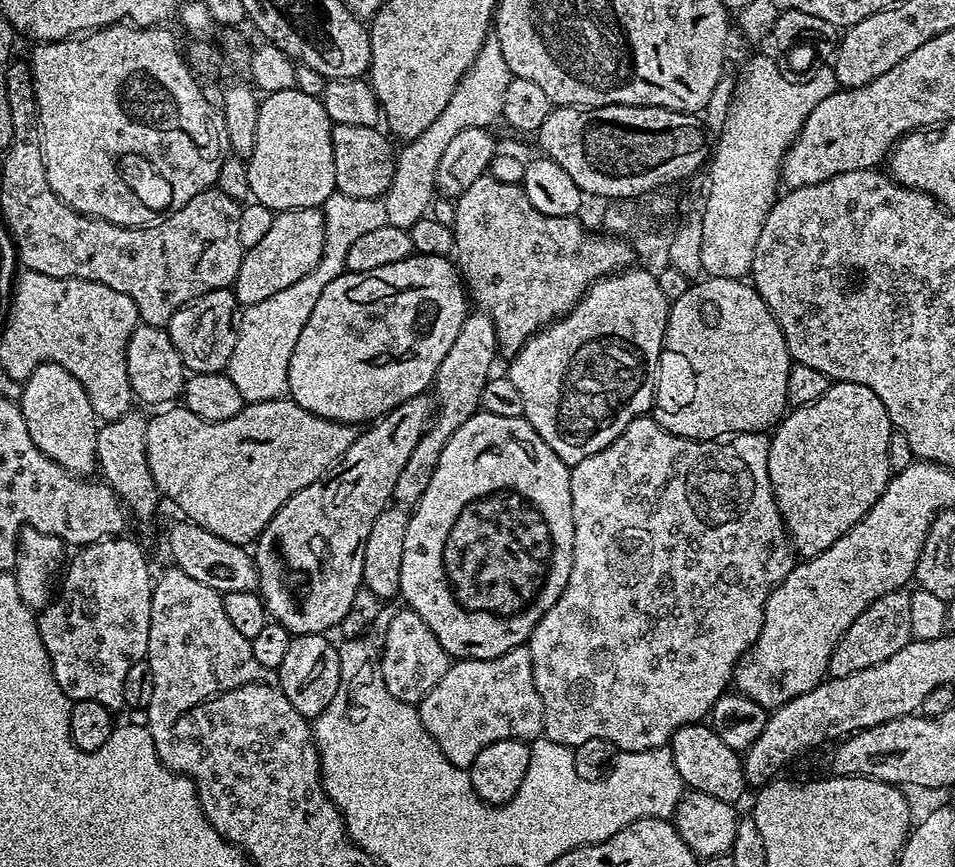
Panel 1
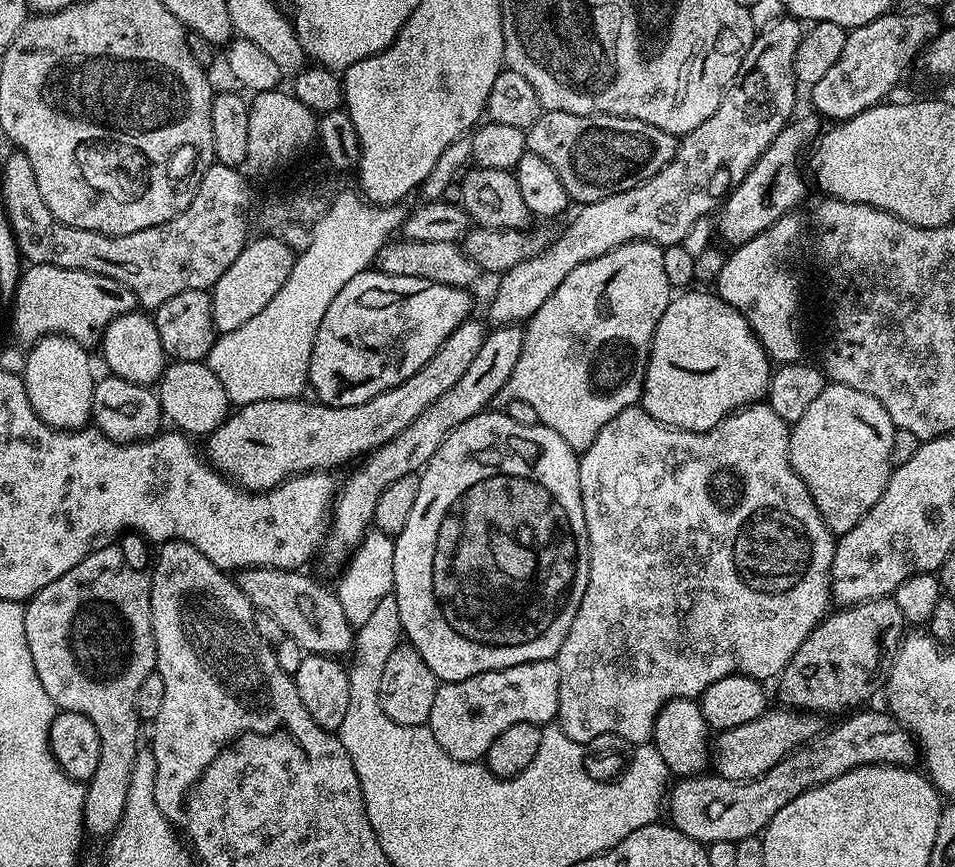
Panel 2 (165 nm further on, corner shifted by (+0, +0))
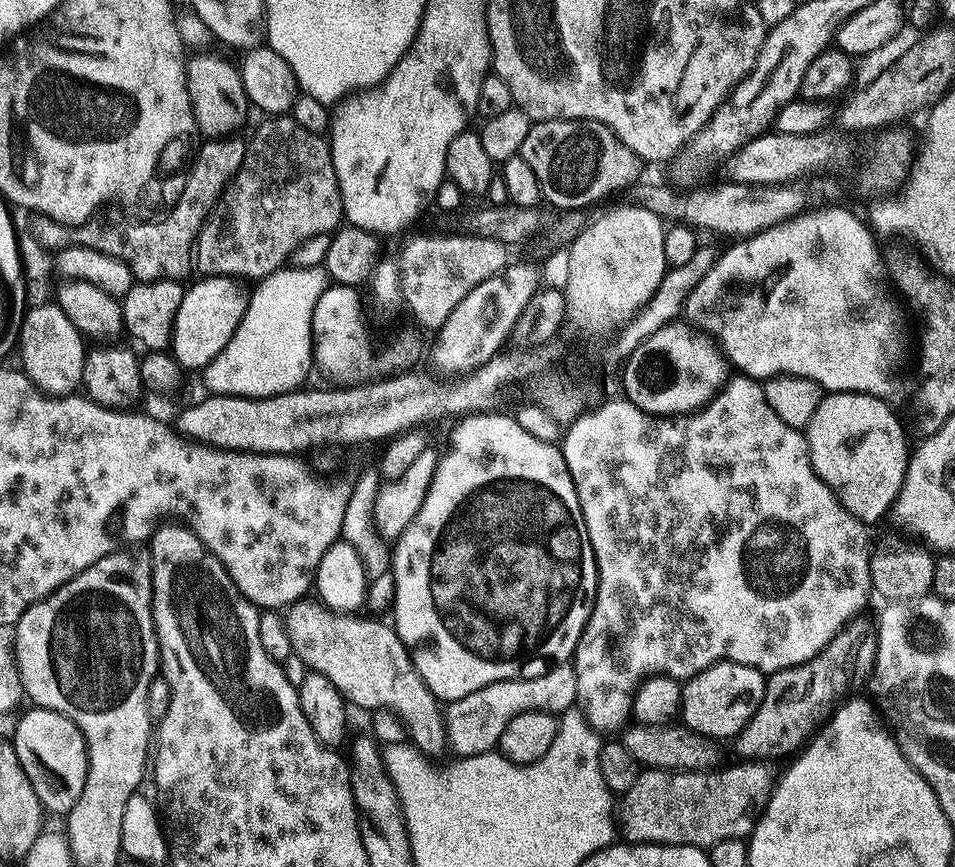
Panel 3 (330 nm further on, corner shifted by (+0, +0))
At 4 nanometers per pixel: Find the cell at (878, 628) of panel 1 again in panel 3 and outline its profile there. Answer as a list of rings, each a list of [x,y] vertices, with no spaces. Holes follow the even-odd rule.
[[[861,614],[849,620],[843,630],[814,658],[793,668],[771,673],[767,677],[764,685],[764,697],[758,710],[752,715],[750,722],[746,722],[746,726],[734,737],[736,752],[740,755],[737,757],[748,762],[768,762],[771,761],[771,756],[790,755],[789,757],[791,757],[793,753],[807,745],[817,729],[831,720],[832,713],[851,693],[848,691],[855,684],[863,685],[869,679],[872,662],[876,659],[876,624],[873,621],[868,621],[866,617],[867,615]]]

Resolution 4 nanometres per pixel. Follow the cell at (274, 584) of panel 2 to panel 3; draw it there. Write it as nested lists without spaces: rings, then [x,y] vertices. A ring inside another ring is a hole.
[[[316,598],[296,600],[293,604],[289,604],[283,613],[286,634],[290,634],[293,653],[302,658],[308,669],[330,678],[330,682],[334,682],[334,686],[344,695],[349,705],[357,704],[360,708],[368,708],[367,710],[389,708],[407,726],[411,743],[429,757],[436,758],[436,755],[446,748],[441,705],[432,695],[432,691],[422,682],[418,670],[412,665],[406,646],[398,638],[395,627],[391,623],[383,624],[380,618],[360,615],[336,612]]]

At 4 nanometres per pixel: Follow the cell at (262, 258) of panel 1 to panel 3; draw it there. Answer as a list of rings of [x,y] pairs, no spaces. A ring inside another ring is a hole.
[[[204,276],[193,288],[185,287],[170,345],[171,355],[176,357],[181,369],[203,370],[224,349],[226,342],[234,338],[234,330],[238,330],[238,322],[246,314],[250,297],[249,289],[243,287],[239,279],[230,276]]]

